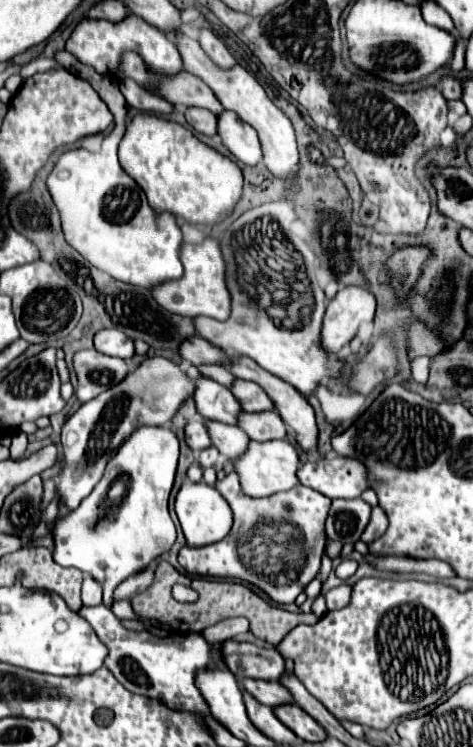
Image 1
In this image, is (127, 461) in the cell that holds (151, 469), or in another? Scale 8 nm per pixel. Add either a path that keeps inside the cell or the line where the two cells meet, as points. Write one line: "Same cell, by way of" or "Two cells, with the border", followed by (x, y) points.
Same cell, by way of (139, 453)

